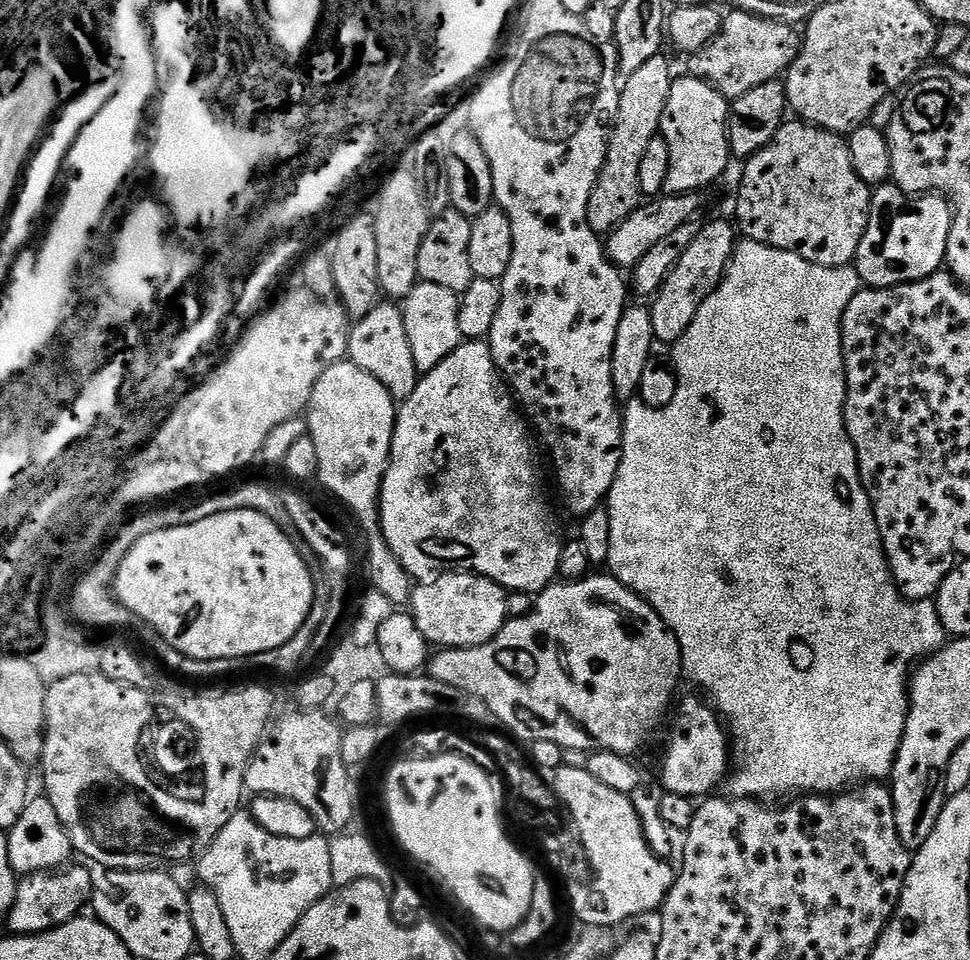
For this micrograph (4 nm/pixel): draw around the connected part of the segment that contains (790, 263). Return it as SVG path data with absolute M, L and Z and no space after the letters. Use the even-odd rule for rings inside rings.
M744 238L737 243L728 267L724 270L724 278L702 302L694 322L686 330L686 334L674 345L676 352L672 356L676 374L676 393L665 408L646 408L635 406L626 412L626 439L620 451L618 474L614 478L614 486L606 497L606 507L610 514L610 554L606 565L607 571L620 580L631 592L635 592L660 616L664 625L676 635L680 647L680 662L682 672L705 692L712 696L710 704L713 709L726 721L726 731L731 737L730 756L734 767L726 780L726 788L736 798L792 798L797 794L840 794L861 782L884 782L892 775L892 767L898 754L898 746L902 742L902 734L906 728L908 717L908 685L910 673L917 662L934 655L946 643L946 633L940 625L940 615L932 600L907 600L896 588L892 581L892 571L888 568L888 560L884 556L884 543L878 530L878 522L874 518L874 510L870 498L866 494L864 484L856 484L860 476L860 467L854 446L848 437L844 425L844 403L846 402L846 374L844 373L844 351L842 350L842 318L846 314L846 306L854 302L856 295L862 291L862 281L855 267L845 266L831 268L818 266L814 262L806 262L793 252L783 252L777 248L767 248L753 240Z

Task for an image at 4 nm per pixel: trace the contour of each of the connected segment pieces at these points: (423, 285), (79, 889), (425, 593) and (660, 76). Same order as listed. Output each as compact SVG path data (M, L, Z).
M418 282L414 290L402 302L406 338L410 341L410 354L414 354L417 373L434 370L462 342L458 330L458 310L460 296L446 290L446 286L434 286L434 282Z
M65 866L59 870L33 872L23 877L16 885L14 906L10 906L10 914L6 925L9 933L17 936L36 936L40 932L49 932L51 928L60 928L67 920L77 919L83 908L89 907L94 887L93 869L72 868Z
M452 570L424 583L428 582L411 593L410 613L429 645L441 649L473 648L494 639L509 619L505 589L484 576Z
M661 54L650 58L650 62L642 62L642 66L627 73L623 81L616 122L612 125L608 138L608 153L588 203L588 225L598 234L615 232L618 225L642 203L638 182L642 154L646 154L646 146L657 139L662 114L666 110L666 98L670 98L674 79L666 56Z

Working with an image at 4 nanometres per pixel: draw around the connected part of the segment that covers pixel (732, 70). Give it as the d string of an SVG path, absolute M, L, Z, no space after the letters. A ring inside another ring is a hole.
M729 11L723 17L720 32L700 52L691 53L687 71L705 80L731 102L771 80L780 80L800 53L802 36L791 24L774 22L748 12Z

